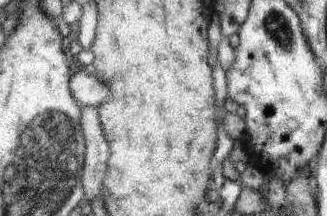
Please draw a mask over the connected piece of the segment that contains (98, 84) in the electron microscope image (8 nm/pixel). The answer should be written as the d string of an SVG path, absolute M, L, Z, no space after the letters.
M81 71L73 73L69 79L69 88L73 98L81 107L98 109L110 99L110 89L98 77Z

